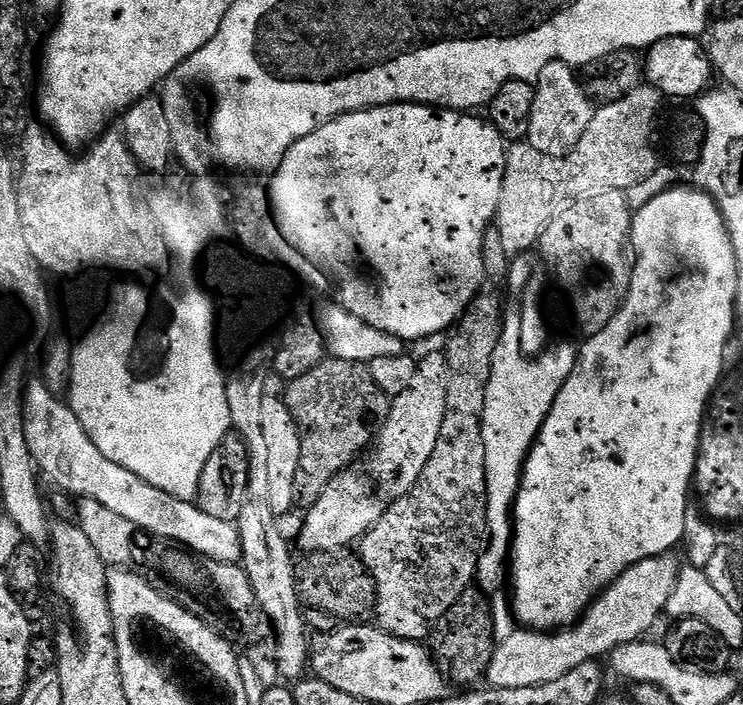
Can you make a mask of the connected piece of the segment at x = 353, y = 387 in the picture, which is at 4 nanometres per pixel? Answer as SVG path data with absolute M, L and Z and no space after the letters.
M326 358L310 374L291 381L287 385L288 393L282 396L284 405L296 420L300 429L300 469L296 475L296 500L301 509L307 510L322 498L326 486L345 468L353 463L352 432L368 432L372 428L372 392L376 388L374 374L370 374L367 364Z

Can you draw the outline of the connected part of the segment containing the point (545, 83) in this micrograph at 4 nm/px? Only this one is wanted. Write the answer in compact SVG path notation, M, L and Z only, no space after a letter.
M561 60L547 64L536 77L534 87L534 114L530 114L526 143L534 146L534 150L542 150L542 154L550 158L569 156L586 134L597 105L585 94L577 69L571 64L563 64Z

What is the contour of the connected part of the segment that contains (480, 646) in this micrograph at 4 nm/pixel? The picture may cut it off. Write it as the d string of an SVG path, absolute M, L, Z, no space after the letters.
M476 586L464 591L459 602L436 623L430 637L430 651L446 669L453 685L472 686L475 680L483 681L496 646L492 601Z

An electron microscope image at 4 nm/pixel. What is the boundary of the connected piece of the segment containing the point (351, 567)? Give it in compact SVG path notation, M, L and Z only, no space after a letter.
M352 550L310 552L295 565L301 601L308 608L326 610L338 622L364 622L376 611L376 583L370 570Z

